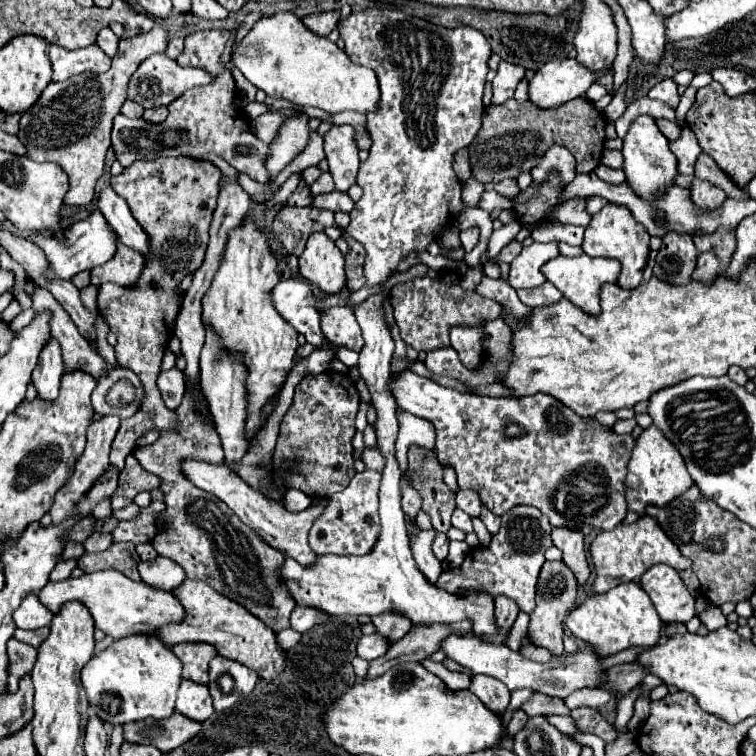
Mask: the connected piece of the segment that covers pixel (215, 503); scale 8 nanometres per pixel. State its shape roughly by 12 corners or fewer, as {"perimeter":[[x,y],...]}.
{"perimeter":[[210,409],[136,448],[160,477],[158,555],[272,631],[296,607],[284,555],[218,497],[186,459],[224,463]]}

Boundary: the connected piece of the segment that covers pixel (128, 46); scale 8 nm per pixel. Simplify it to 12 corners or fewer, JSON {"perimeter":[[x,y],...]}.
{"perimeter":[[168,31],[122,39],[106,73],[52,81],[22,113],[26,157],[88,205],[112,119]]}

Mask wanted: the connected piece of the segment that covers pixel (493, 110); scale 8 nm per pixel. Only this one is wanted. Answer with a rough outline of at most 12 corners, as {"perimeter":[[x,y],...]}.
{"perimeter":[[584,97],[558,109],[486,107],[468,147],[472,177],[498,183],[548,145],[590,173],[606,117]]}

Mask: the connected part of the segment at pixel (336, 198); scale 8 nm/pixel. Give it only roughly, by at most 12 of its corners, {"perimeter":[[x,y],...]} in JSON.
{"perimeter":[[346,193],[314,197],[314,207],[350,213],[354,201]]}

